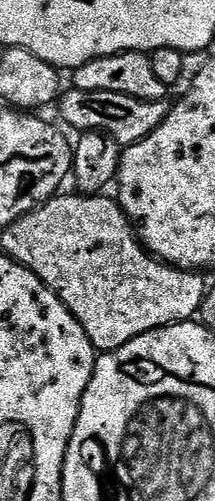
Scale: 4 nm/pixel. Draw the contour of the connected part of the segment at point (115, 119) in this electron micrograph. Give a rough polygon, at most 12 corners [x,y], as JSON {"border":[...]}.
{"border":[[69,88],[60,117],[121,147],[160,126],[167,100]]}

